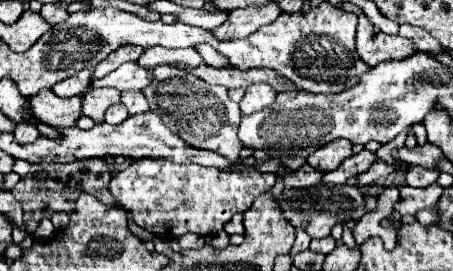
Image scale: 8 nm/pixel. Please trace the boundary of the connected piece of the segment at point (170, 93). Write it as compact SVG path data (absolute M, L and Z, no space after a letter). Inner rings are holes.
M169 65L153 67L149 69L149 73L153 75L153 81L143 89L143 95L149 101L149 109L159 113L171 133L179 135L187 145L195 145L199 149L213 149L229 157L229 161L239 159L239 151L243 147L237 137L241 113L239 105L229 99L225 87L213 87L199 77L189 75L187 71L183 73L179 67Z

